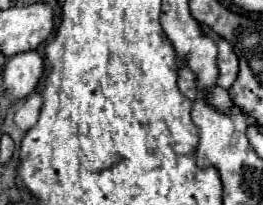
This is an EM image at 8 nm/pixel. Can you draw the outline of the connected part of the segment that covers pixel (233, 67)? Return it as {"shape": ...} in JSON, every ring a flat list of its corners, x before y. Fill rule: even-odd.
{"shape":[[219,40,219,76,217,76,217,84,223,88,231,88,231,84,237,80,239,74,239,58,233,52,233,46,227,40]]}

